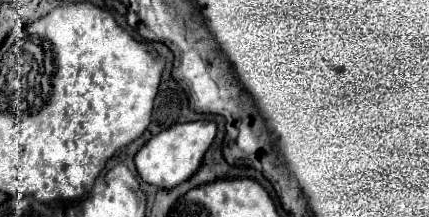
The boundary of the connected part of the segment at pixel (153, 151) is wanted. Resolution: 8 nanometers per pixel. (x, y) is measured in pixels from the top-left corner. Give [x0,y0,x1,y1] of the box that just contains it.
[135,121,215,189]

